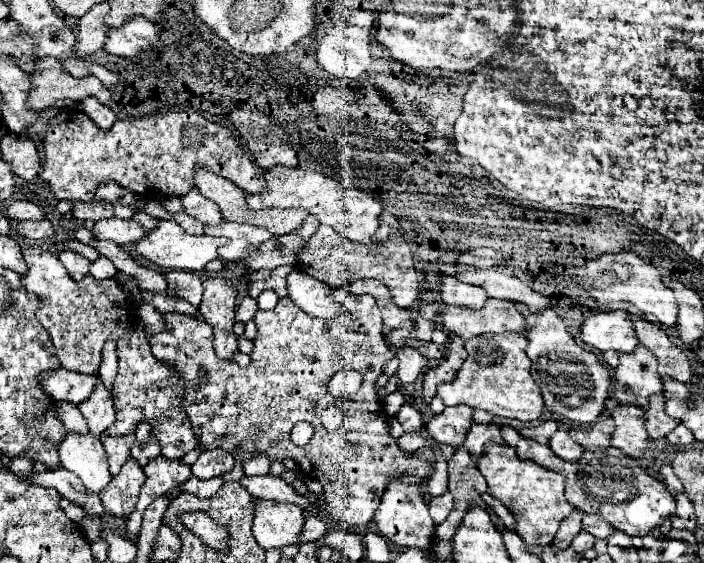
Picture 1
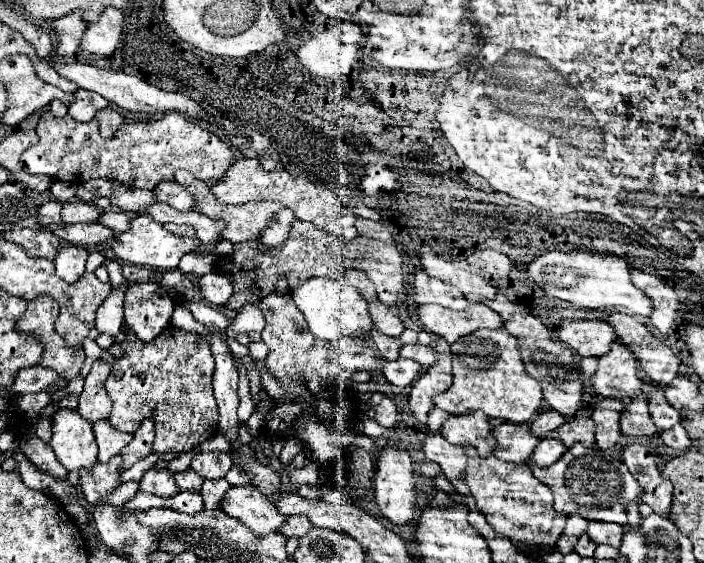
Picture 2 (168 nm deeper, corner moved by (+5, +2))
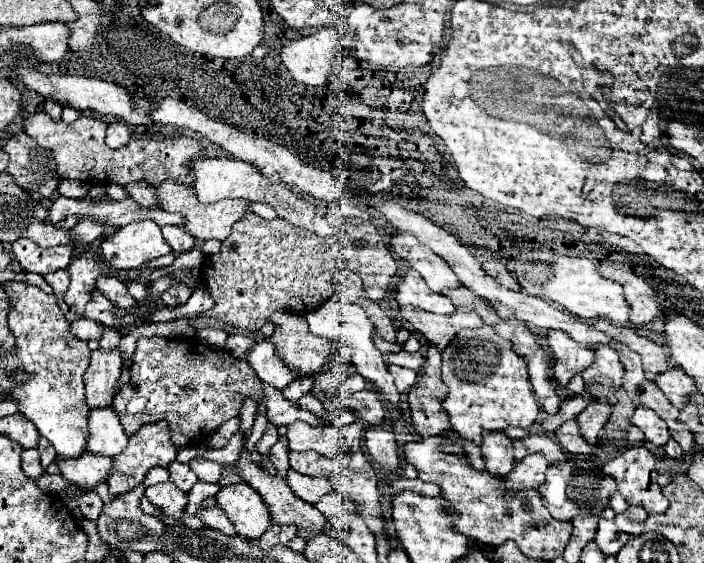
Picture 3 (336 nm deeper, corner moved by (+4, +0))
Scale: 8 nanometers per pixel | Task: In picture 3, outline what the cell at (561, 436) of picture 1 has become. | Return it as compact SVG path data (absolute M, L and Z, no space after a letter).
M526 455L504 479L506 491L520 491L520 489L538 489L540 483L546 479L548 463L542 455Z

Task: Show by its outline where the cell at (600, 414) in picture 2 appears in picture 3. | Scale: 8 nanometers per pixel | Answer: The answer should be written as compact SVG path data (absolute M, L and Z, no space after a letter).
M592 401L592 403L588 403L588 407L582 409L582 413L576 417L576 423L580 425L580 433L586 443L596 445L596 441L598 441L596 435L606 425L610 411L612 411L612 407L608 403L600 403L600 401Z

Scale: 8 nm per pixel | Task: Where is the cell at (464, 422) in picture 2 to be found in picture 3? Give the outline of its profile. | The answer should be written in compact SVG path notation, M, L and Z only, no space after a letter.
M484 433L482 443L482 457L486 463L488 473L492 475L508 475L514 467L514 447L512 439L506 433Z

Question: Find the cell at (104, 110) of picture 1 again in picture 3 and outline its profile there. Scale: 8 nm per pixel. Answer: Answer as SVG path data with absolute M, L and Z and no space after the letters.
M112 123L106 131L106 145L112 149L120 149L130 141L132 133L128 131L128 127L124 123Z

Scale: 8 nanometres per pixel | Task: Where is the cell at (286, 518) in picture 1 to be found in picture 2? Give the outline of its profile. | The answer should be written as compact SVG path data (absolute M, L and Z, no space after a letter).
M255 485L229 487L221 501L221 507L229 517L245 523L255 537L265 537L279 531L279 525L283 525L287 519L263 493L259 493Z

